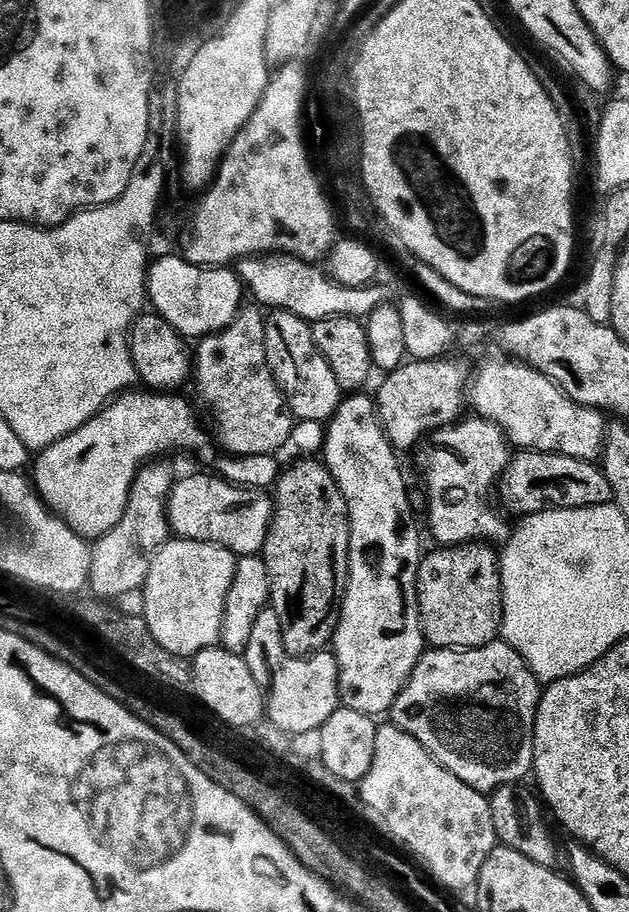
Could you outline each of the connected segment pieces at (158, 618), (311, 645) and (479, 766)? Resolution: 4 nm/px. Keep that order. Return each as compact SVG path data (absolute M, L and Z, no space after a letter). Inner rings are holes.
M172 538L158 550L142 589L146 600L143 618L150 626L150 634L154 634L156 641L166 650L170 650L170 654L191 658L202 650L215 648L220 644L226 594L230 594L230 586L234 582L237 559L235 552L226 550L220 544L212 544L208 540Z
M302 458L293 468L285 467L274 485L272 524L262 553L272 579L271 611L280 623L280 640L292 656L306 657L323 652L333 643L340 621L344 591L348 589L348 555L350 554L350 522L348 503L334 482L328 468L319 459Z
M497 638L491 644L481 648L461 648L459 650L455 648L432 648L425 651L419 662L414 666L412 677L408 679L406 686L400 691L394 702L390 720L391 723L396 724L402 730L406 730L406 734L410 734L415 740L422 742L424 749L443 768L450 770L450 774L454 774L462 782L466 782L466 786L485 794L492 794L498 788L519 785L519 780L524 780L527 776L529 779L532 772L532 763L534 762L534 722L536 721L536 711L540 705L541 695L542 685L530 670L530 666L526 666L524 659L510 645L505 644L503 639Z

